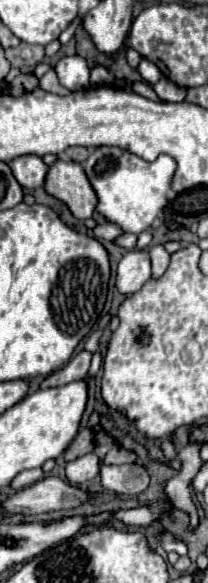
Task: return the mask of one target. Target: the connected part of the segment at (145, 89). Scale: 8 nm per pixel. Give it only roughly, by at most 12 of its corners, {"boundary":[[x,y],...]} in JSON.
{"boundary":[[133,81],[133,91],[147,99],[161,101],[145,81]]}

